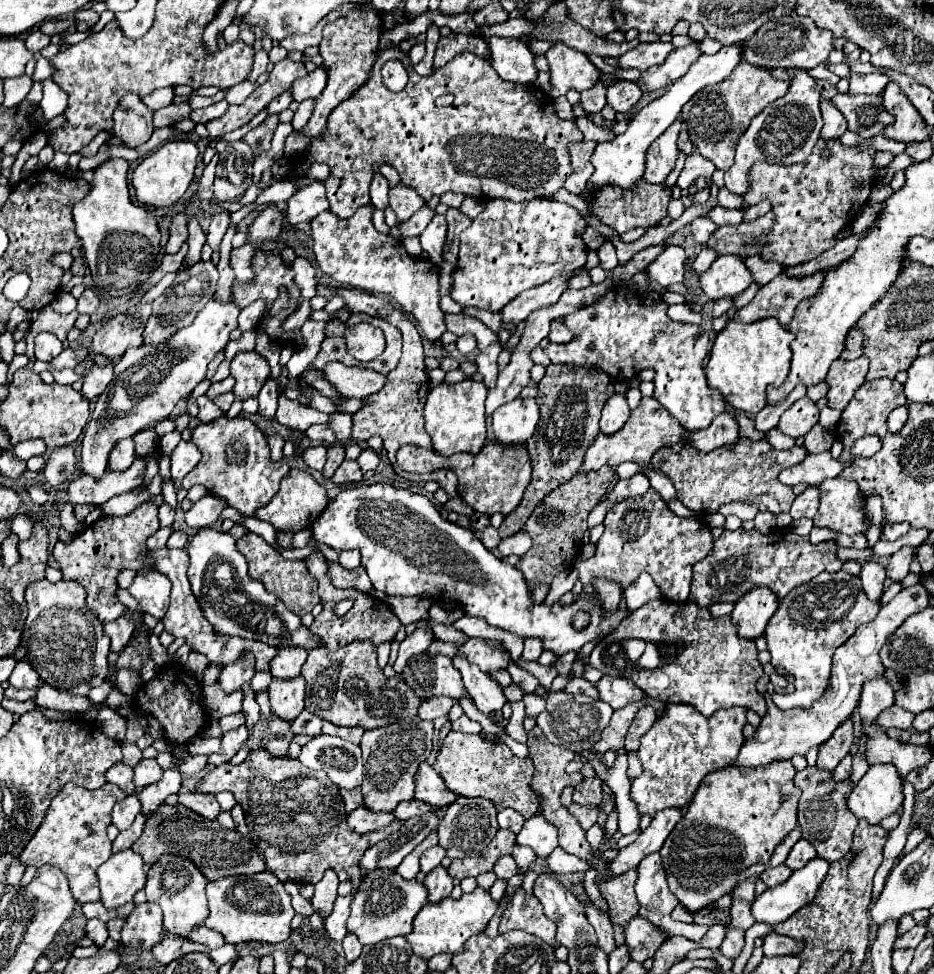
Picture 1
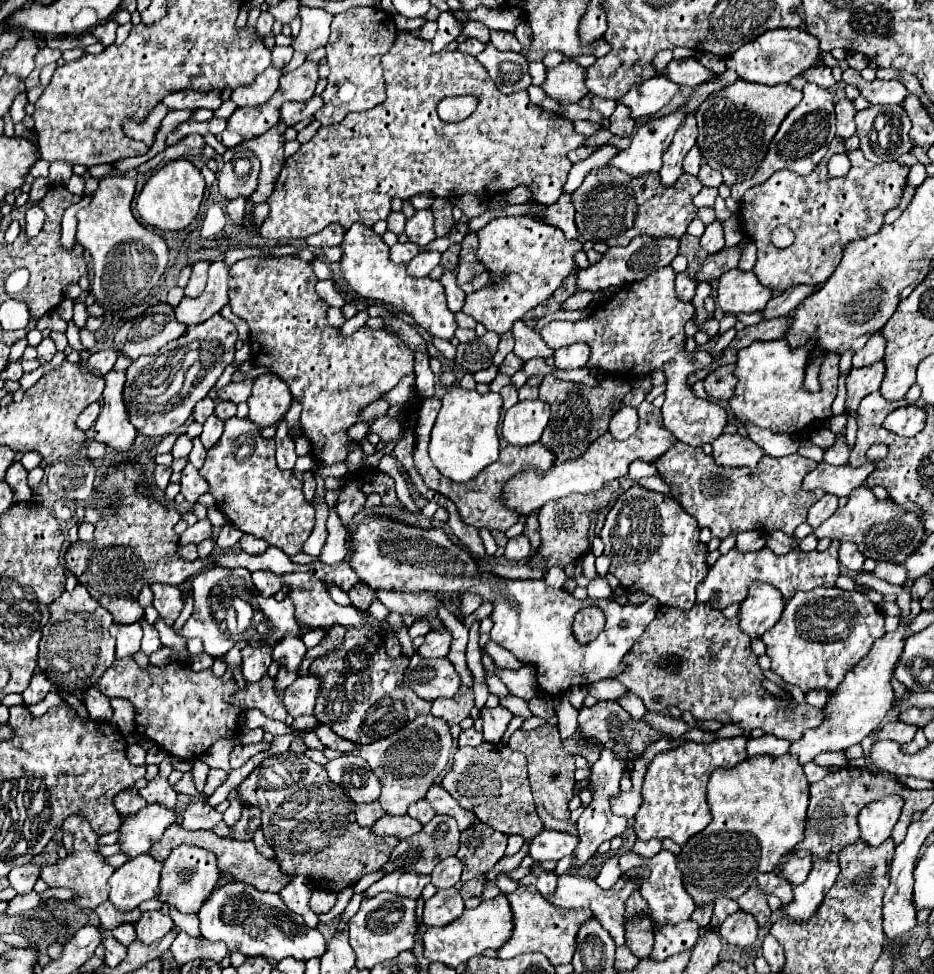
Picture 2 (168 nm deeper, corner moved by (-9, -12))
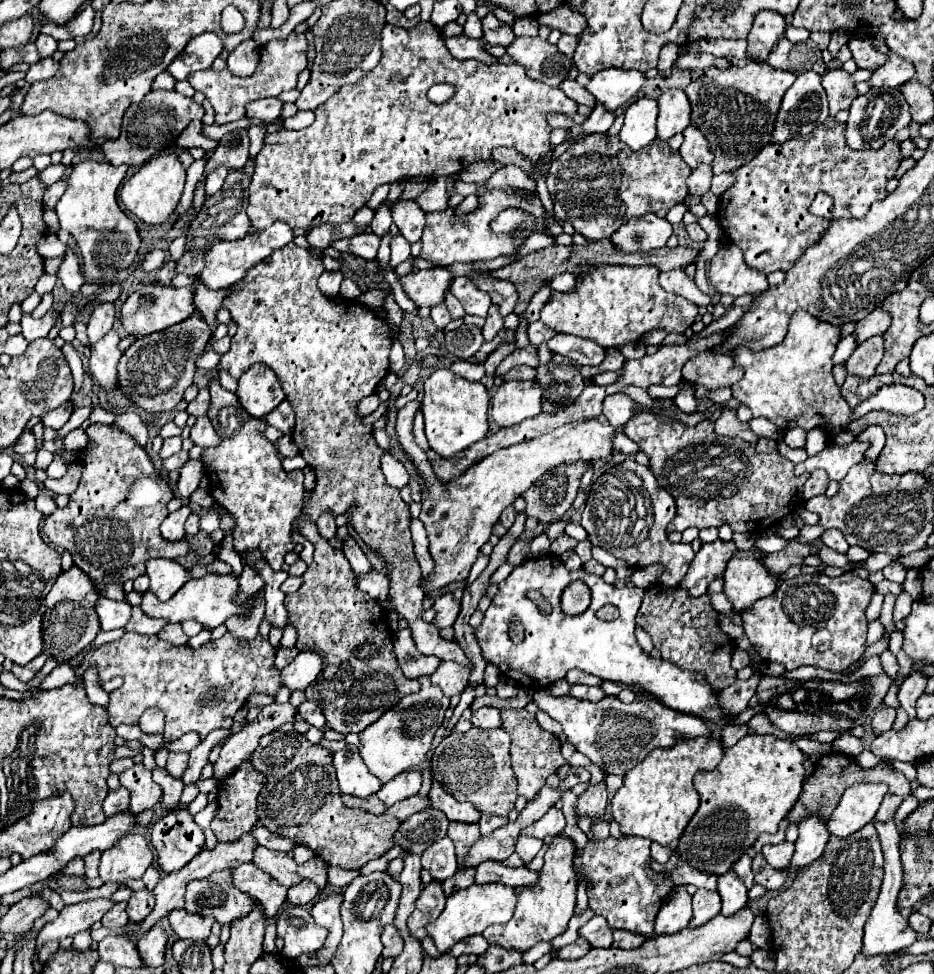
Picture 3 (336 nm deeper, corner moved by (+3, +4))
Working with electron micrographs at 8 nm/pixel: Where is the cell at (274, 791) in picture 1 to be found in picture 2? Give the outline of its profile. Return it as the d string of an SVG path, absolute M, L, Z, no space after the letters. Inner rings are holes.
M284 752L262 760L236 792L246 806L260 808L262 832L276 852L280 870L288 876L306 876L316 888L340 892L354 886L364 874L382 868L398 844L392 836L380 838L370 828L358 826L352 798L328 780L320 764L314 764L304 754Z

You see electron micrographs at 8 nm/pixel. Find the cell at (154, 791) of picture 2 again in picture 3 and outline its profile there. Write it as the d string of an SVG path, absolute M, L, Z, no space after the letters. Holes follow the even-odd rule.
M134 764L132 768L124 770L120 774L120 782L124 788L130 790L130 812L138 814L146 808L152 808L156 802L160 802L162 792L160 786L154 784L152 774L148 768L144 768L144 764Z

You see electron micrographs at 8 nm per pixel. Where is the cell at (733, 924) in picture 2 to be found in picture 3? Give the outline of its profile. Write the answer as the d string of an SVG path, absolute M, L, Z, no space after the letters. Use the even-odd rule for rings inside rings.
M730 868L726 874L718 876L718 892L722 896L722 914L730 916L738 912L742 906L746 906L746 886L736 876L736 872Z

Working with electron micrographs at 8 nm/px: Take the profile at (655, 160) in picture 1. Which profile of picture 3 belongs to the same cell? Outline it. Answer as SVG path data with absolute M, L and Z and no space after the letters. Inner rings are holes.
M666 88L658 98L658 138L668 140L690 124L690 102L684 90Z

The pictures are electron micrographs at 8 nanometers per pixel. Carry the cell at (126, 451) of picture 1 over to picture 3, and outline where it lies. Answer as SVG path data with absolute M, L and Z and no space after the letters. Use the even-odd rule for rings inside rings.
M112 328L106 336L102 336L98 342L94 342L90 346L90 350L92 350L92 356L90 356L92 376L96 378L100 388L106 392L110 392L116 386L116 376L118 376L116 366L122 356L122 352L118 350L118 344L120 344L120 336Z

